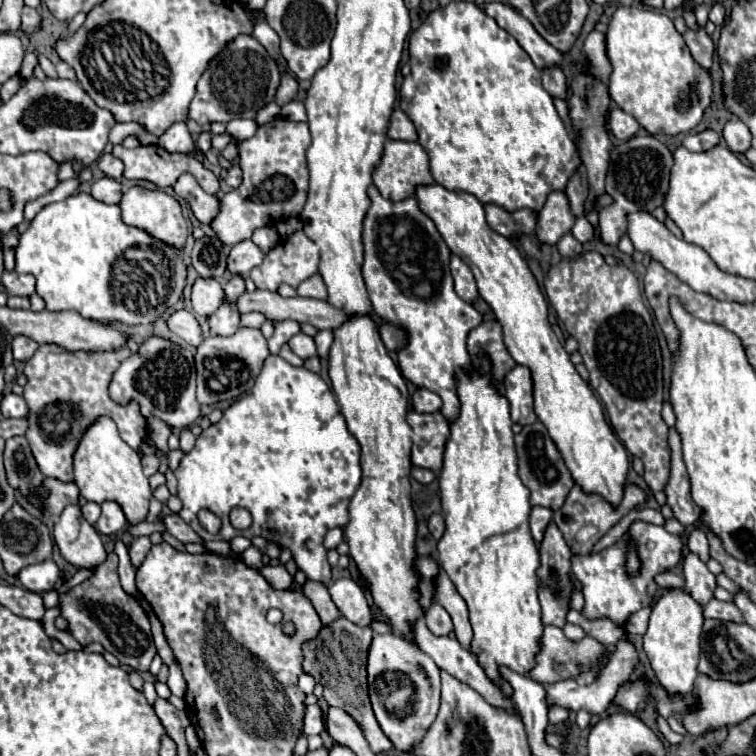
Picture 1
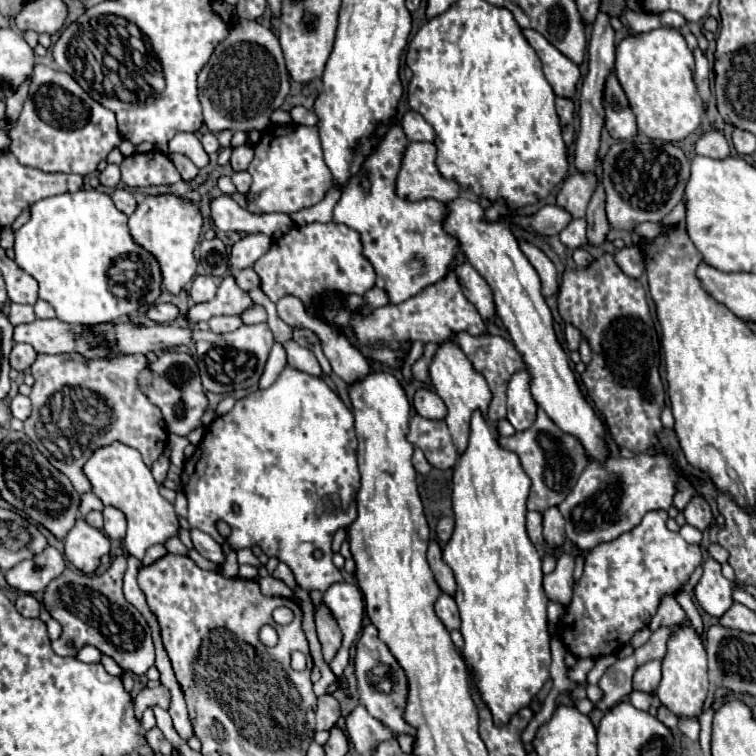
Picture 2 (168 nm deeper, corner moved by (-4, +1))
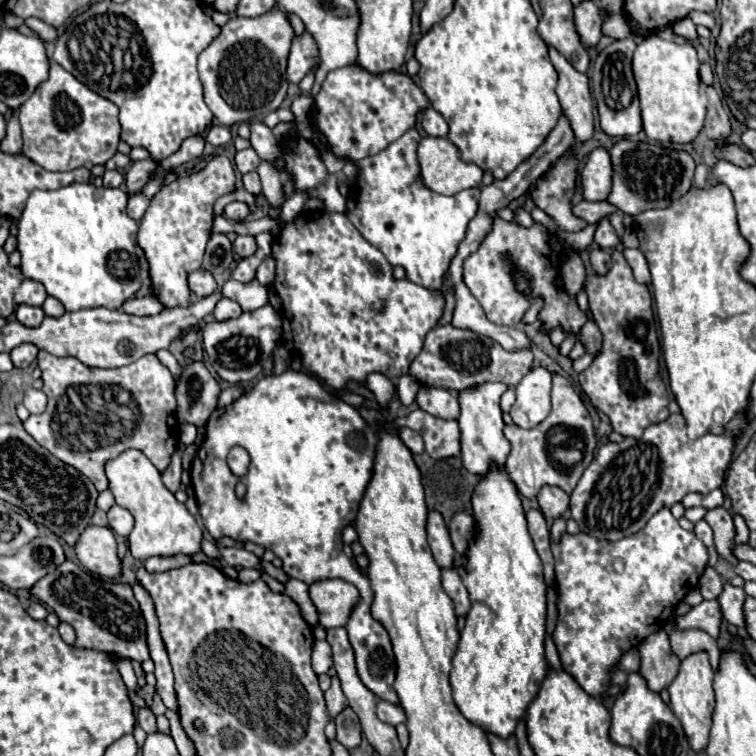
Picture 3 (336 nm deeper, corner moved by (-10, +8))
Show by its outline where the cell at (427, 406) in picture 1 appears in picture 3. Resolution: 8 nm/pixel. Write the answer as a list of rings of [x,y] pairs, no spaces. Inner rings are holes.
[[[422,387],[416,395],[416,403],[426,413],[440,417],[440,419],[458,419],[460,405],[454,393],[448,389],[434,389],[434,387]]]

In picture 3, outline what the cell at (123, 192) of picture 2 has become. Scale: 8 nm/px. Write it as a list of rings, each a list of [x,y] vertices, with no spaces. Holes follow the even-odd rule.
[[[142,193],[132,195],[132,197],[128,199],[128,215],[130,215],[134,221],[140,221],[140,219],[144,217],[146,209],[148,209],[148,203],[150,203],[150,201],[148,201]]]

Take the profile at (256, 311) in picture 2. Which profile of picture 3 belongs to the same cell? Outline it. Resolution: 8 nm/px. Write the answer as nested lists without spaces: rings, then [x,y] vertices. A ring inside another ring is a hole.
[[[228,279],[222,287],[222,295],[236,301],[244,311],[254,311],[268,303],[268,289],[260,285],[256,279],[248,283],[240,283],[236,279]]]

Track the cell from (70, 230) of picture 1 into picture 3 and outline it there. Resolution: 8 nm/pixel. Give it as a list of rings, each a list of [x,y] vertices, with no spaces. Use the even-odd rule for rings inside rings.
[[[72,183],[56,191],[34,191],[18,221],[18,251],[22,255],[22,273],[26,279],[40,281],[46,293],[58,299],[66,311],[88,307],[118,309],[126,299],[134,297],[144,281],[148,281],[148,261],[136,243],[138,223],[126,215],[128,195],[122,189],[96,187],[92,183]]]

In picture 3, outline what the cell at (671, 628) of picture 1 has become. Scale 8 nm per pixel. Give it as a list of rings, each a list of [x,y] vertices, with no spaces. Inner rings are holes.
[[[694,653],[694,655],[686,657],[680,663],[680,671],[678,671],[676,679],[672,681],[672,685],[668,687],[668,691],[670,691],[670,707],[672,707],[674,715],[682,721],[686,739],[688,739],[690,747],[696,753],[700,753],[700,751],[706,749],[708,737],[710,737],[712,713],[714,713],[712,679],[714,679],[714,671],[712,671],[712,667],[708,663],[708,655],[706,653]]]

